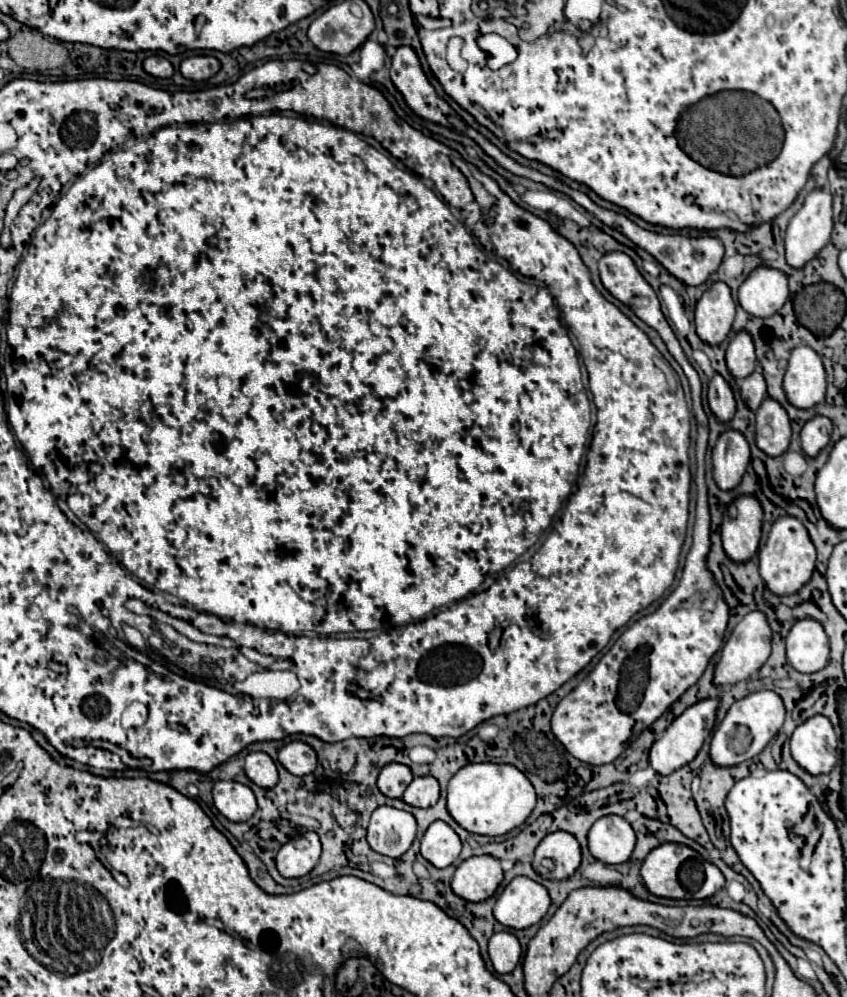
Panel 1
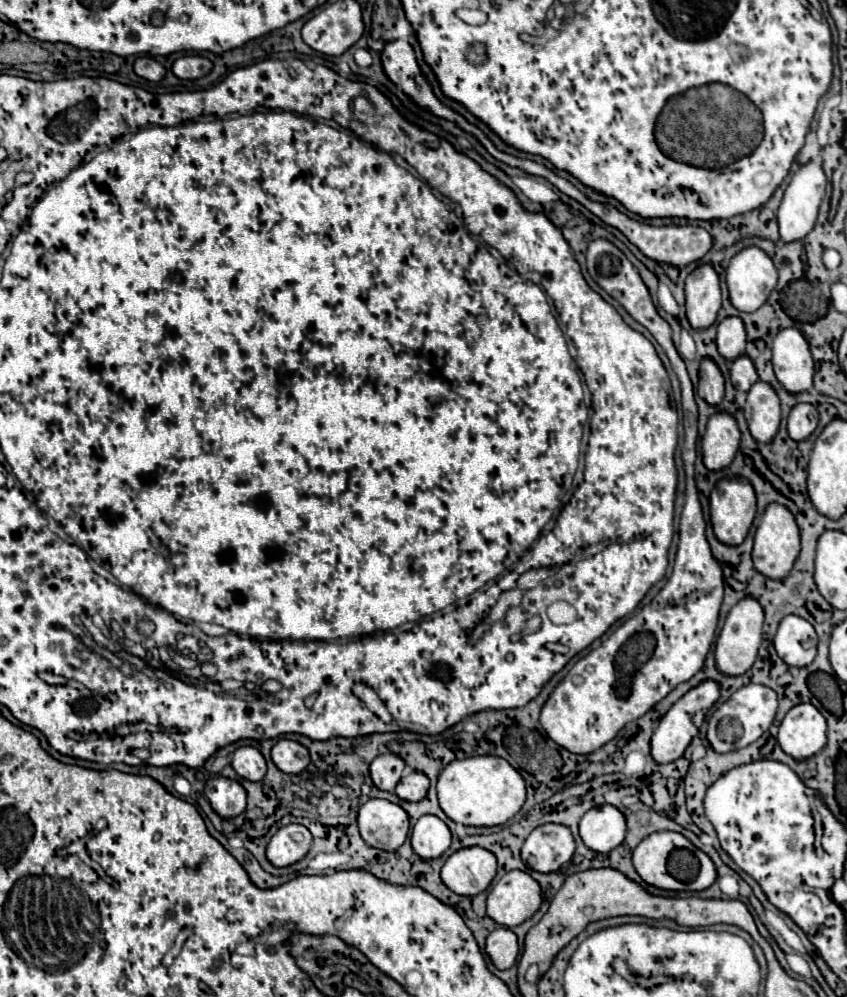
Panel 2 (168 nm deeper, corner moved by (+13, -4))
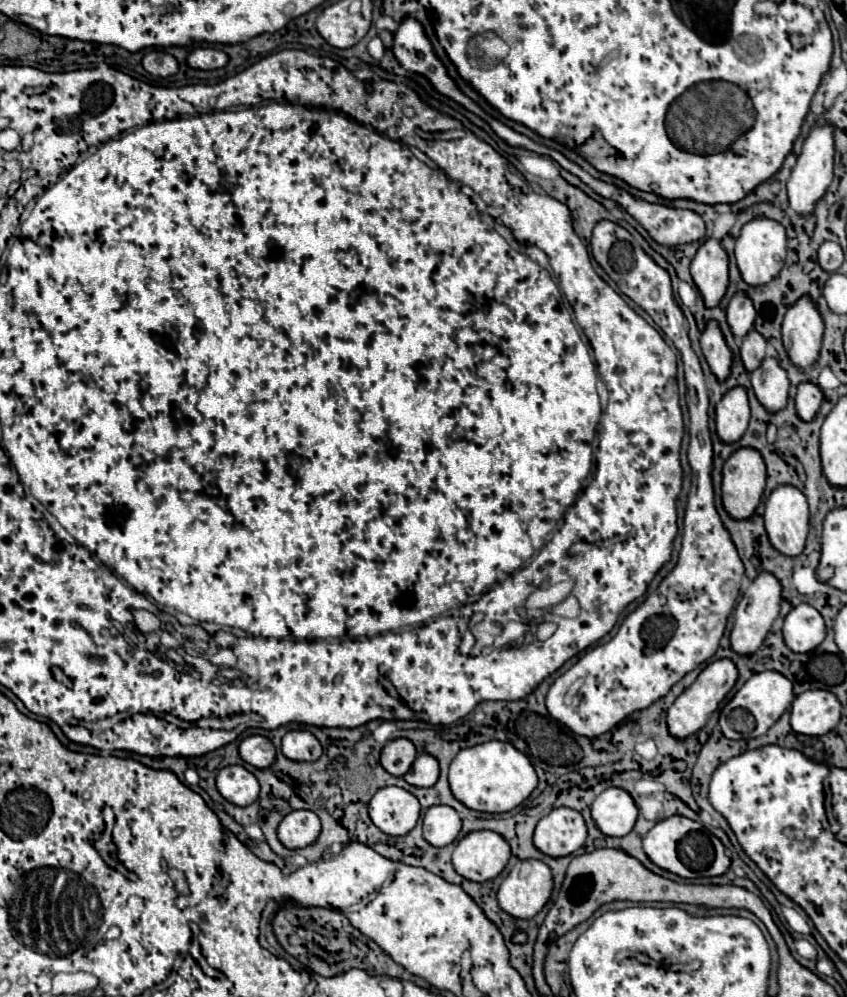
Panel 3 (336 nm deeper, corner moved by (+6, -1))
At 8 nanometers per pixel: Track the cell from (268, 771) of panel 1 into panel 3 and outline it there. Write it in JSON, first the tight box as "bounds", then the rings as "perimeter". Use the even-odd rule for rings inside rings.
{"bounds":[239,736,275,768],"perimeter":[[[247,736],[239,744],[239,754],[241,758],[257,768],[269,768],[275,760],[275,746],[267,736]]]}

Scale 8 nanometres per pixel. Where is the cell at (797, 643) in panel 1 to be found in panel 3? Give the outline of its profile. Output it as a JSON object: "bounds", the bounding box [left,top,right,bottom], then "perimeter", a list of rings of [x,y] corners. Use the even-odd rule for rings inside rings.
{"bounds":[783,604,825,652],"perimeter":[[[809,604],[795,606],[783,624],[785,644],[793,652],[811,652],[825,638],[825,622],[823,616]]]}

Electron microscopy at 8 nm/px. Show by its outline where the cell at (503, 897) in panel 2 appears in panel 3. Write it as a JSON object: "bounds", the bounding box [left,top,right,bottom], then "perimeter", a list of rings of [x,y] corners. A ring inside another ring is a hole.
{"bounds":[499,860,553,918],"perimeter":[[[519,860],[501,882],[499,906],[515,918],[533,918],[550,901],[553,890],[551,868],[541,860]]]}

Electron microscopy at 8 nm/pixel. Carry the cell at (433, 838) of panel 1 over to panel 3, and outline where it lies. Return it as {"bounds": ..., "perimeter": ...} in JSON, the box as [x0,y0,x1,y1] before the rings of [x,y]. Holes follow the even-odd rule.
{"bounds":[423,806,461,846],"perimeter":[[[431,806],[423,816],[423,838],[433,846],[451,844],[461,830],[461,818],[451,806]]]}

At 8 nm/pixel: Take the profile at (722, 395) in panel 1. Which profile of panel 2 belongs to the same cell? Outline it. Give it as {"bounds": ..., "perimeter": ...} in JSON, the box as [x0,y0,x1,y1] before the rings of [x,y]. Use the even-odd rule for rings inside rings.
{"bounds":[698,359,724,405],"perimeter":[[[702,359],[700,363],[698,395],[708,405],[718,405],[724,397],[724,377],[712,359]]]}

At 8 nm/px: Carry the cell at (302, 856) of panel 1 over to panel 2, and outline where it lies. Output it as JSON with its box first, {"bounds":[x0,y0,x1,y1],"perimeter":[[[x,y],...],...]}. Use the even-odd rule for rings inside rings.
{"bounds":[266,825,312,867],"perimeter":[[[286,825],[270,839],[266,857],[274,867],[288,867],[310,851],[310,843],[312,835],[304,825]]]}

